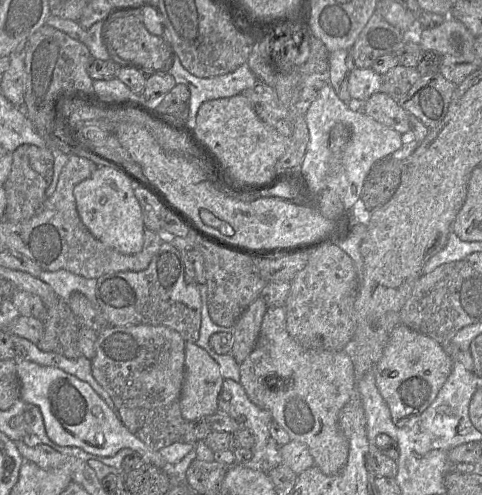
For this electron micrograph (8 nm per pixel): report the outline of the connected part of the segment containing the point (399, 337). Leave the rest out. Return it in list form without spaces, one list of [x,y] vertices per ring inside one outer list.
[[[399,324],[393,329],[374,371],[377,389],[389,407],[395,426],[402,428],[412,417],[421,414],[432,404],[451,374],[453,364],[452,357],[432,338],[404,324]]]

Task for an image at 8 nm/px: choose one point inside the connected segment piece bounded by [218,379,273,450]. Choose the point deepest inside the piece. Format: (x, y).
(233, 400)

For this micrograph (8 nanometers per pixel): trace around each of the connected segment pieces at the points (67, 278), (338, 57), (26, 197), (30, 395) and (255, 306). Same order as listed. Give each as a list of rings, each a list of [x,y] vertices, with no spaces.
[[[67,270],[42,271],[38,278],[51,286],[60,299],[67,300],[74,292],[85,295],[89,301],[96,301],[97,279],[85,278]]]
[[[341,49],[329,54],[329,84],[339,99],[346,104],[354,104],[349,91],[348,80],[355,67],[351,49]]]
[[[24,144],[12,152],[12,157],[11,170],[4,183],[6,195],[4,219],[20,223],[37,214],[48,198],[45,192],[53,178],[54,153],[50,148]]]
[[[30,360],[17,361],[16,366],[21,384],[20,399],[40,409],[46,433],[54,443],[78,447],[102,457],[112,457],[119,450],[130,448],[139,453],[144,462],[160,467],[169,474],[168,462],[159,451],[133,435],[88,383],[60,368],[41,366]]]
[[[258,297],[243,312],[233,327],[233,346],[231,354],[239,365],[253,351],[266,311],[266,303],[261,297]]]

